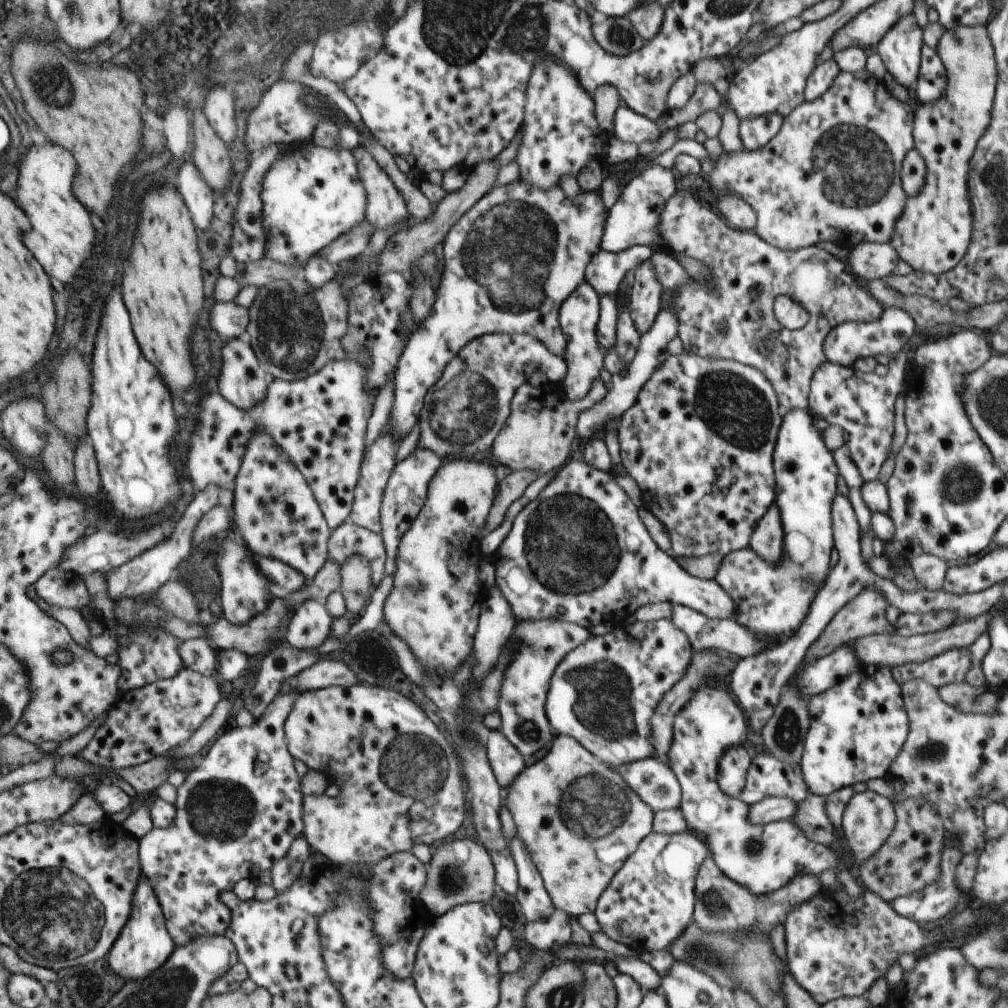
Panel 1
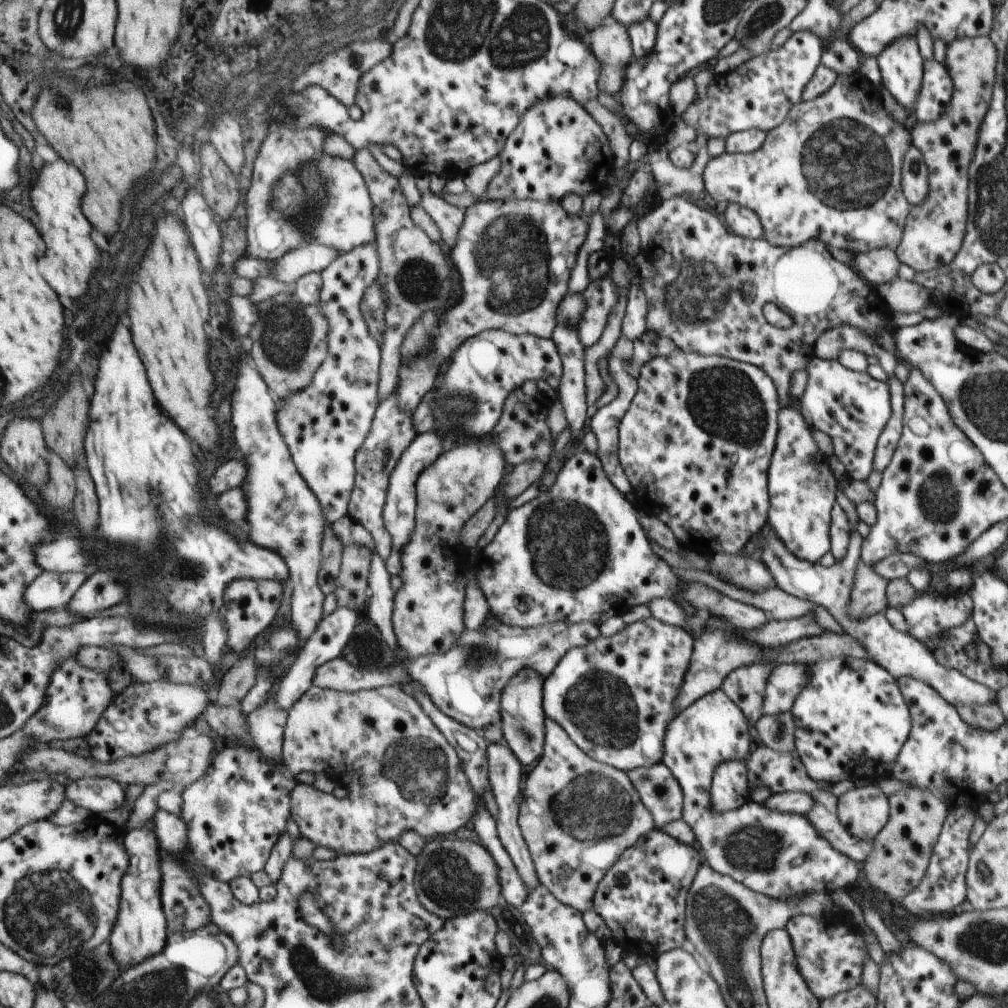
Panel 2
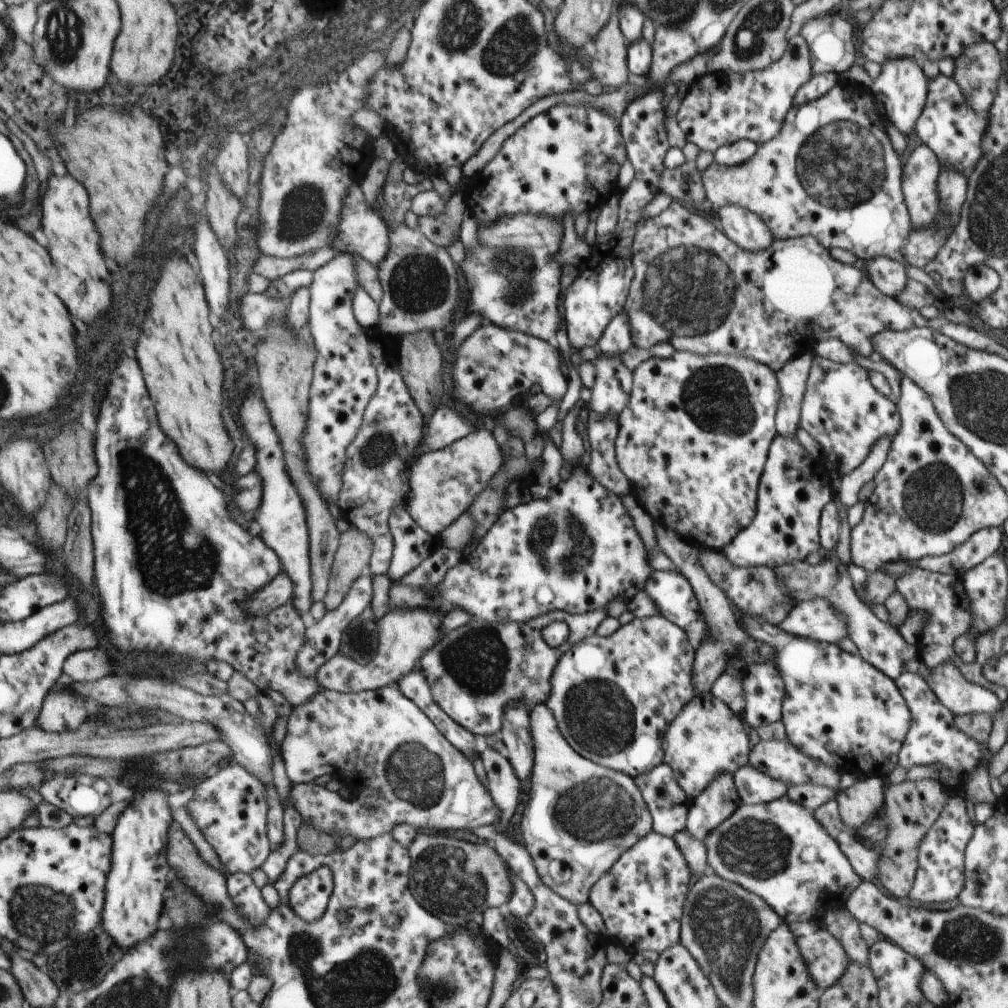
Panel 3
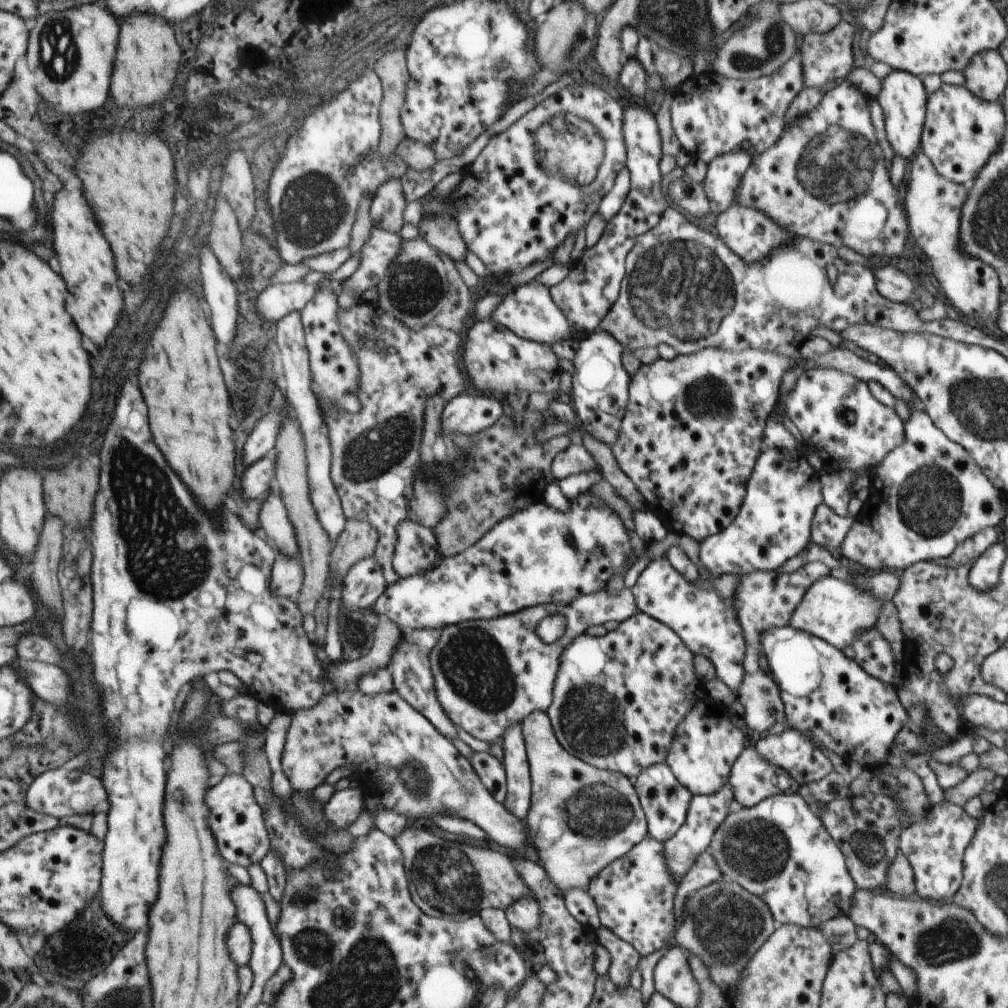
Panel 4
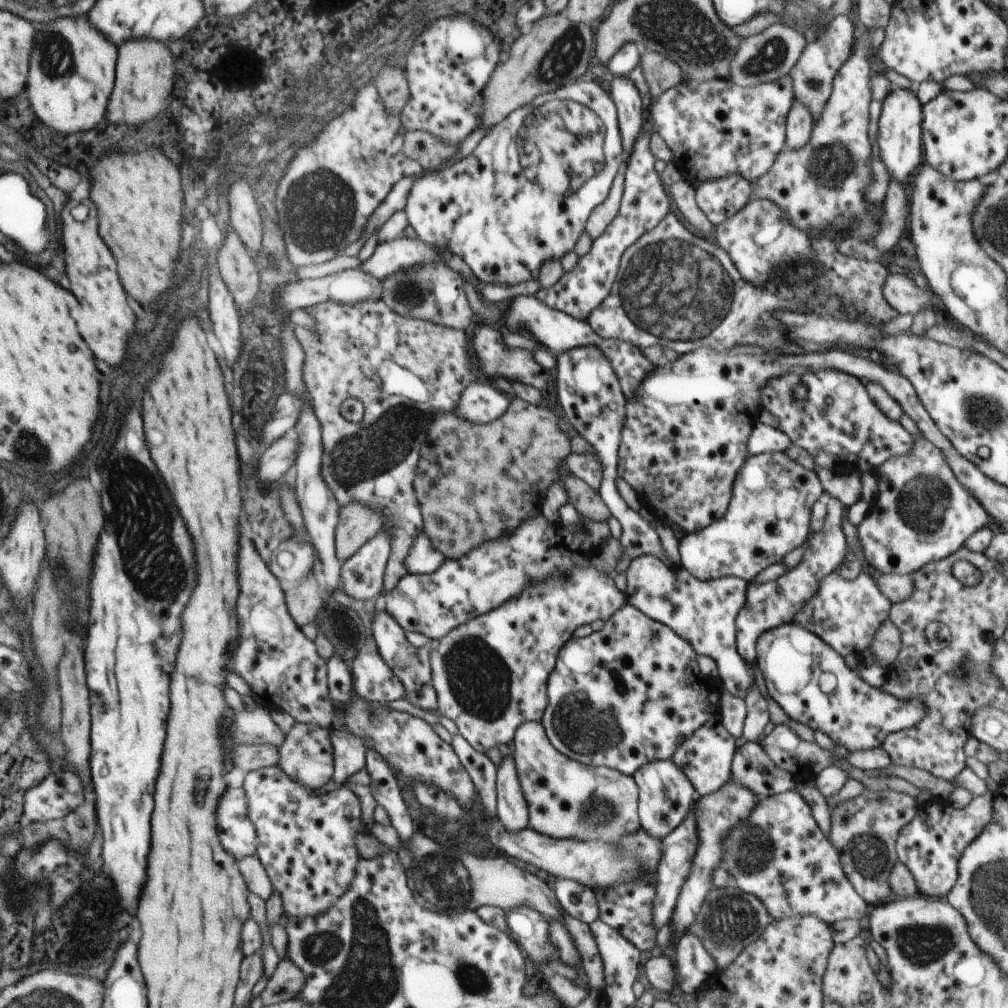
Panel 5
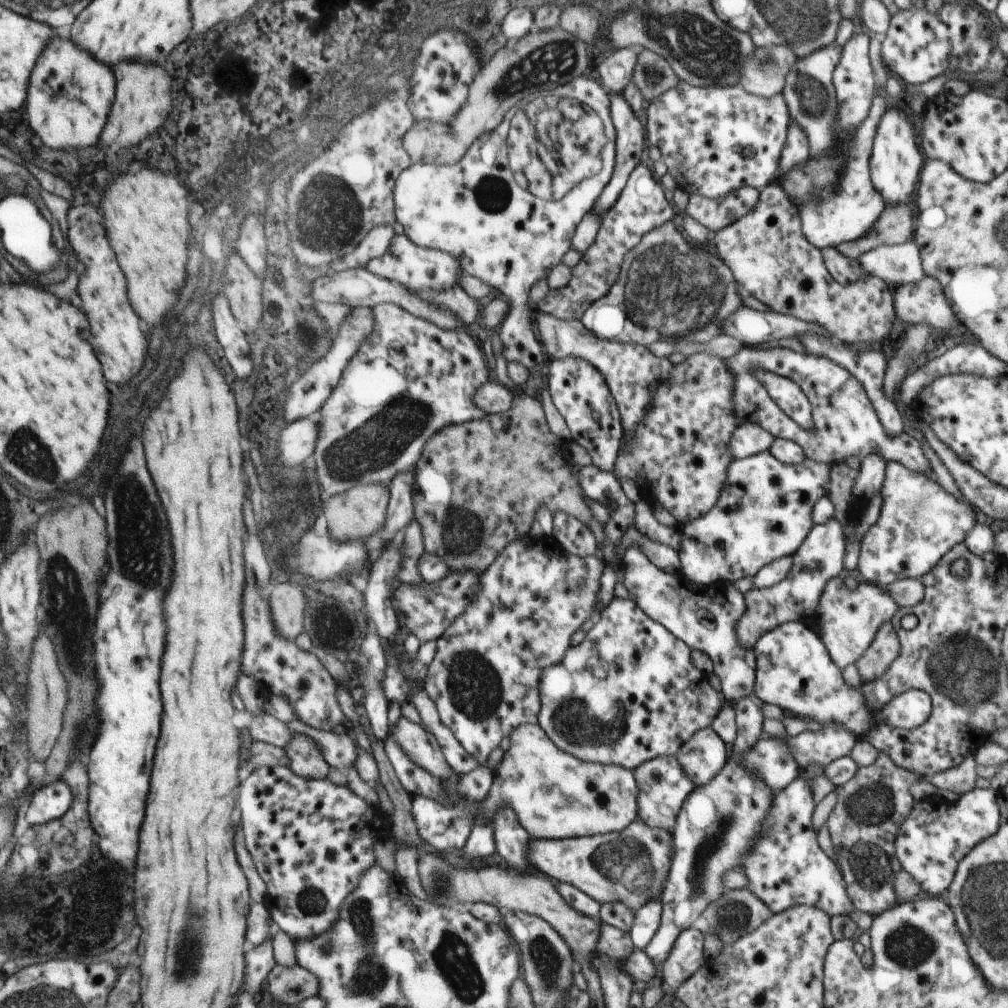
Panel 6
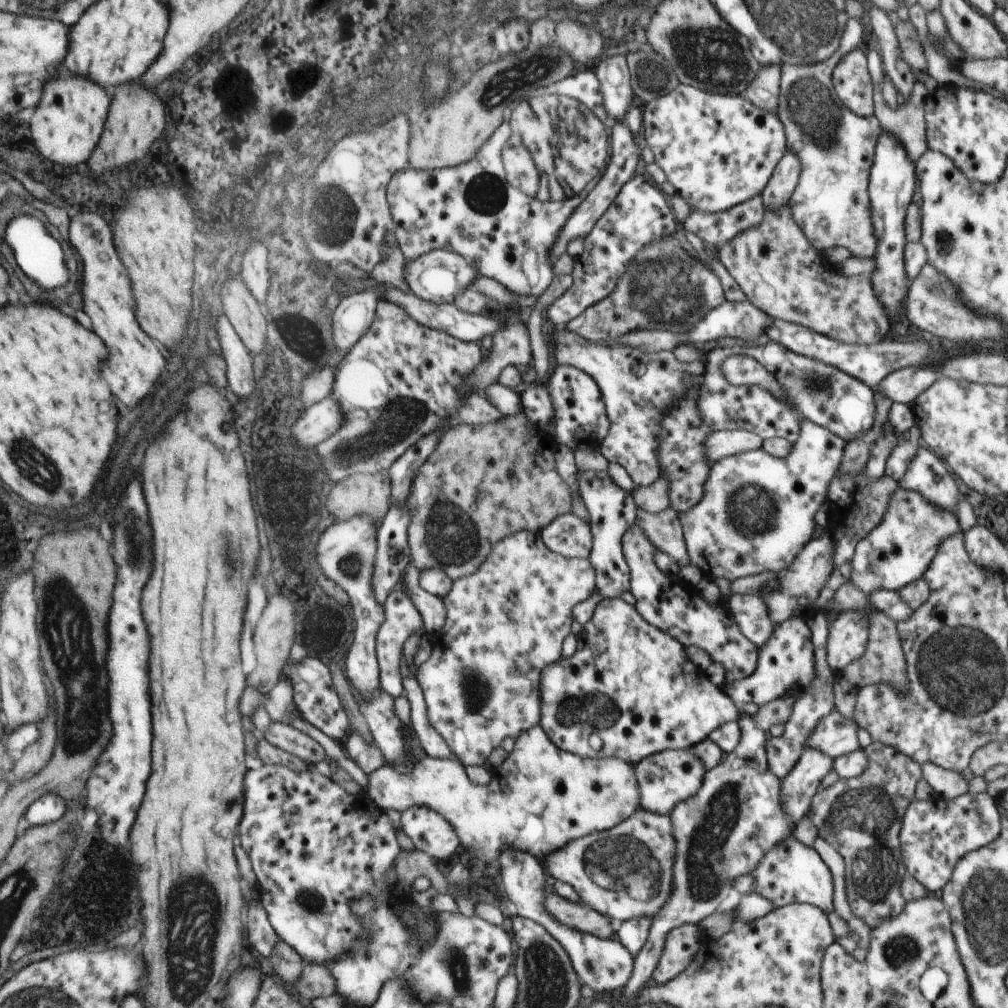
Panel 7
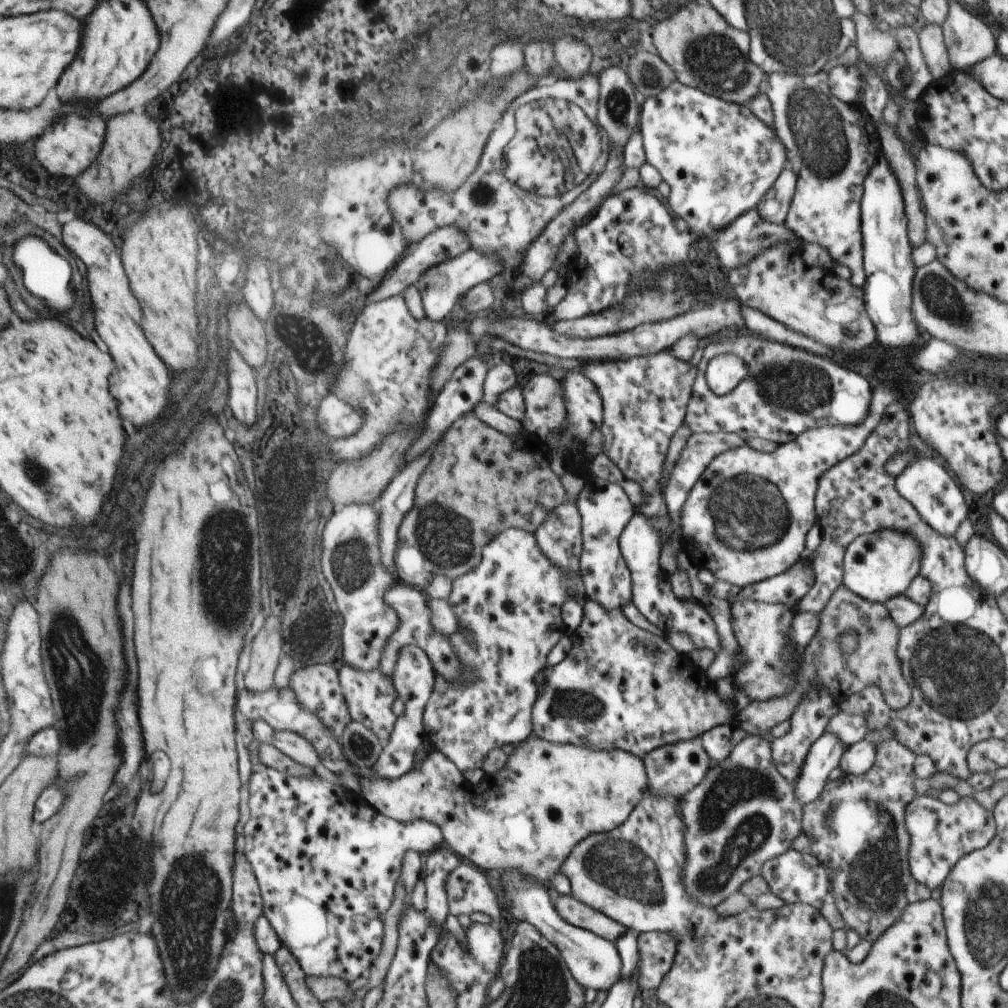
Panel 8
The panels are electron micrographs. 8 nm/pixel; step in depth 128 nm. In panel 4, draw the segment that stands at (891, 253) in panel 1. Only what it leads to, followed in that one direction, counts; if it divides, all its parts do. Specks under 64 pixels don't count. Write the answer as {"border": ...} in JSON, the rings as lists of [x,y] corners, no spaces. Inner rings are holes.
{"border":[[[894,263],[874,270],[877,291],[888,300],[898,304],[910,303],[914,296],[914,282],[894,268]]]}

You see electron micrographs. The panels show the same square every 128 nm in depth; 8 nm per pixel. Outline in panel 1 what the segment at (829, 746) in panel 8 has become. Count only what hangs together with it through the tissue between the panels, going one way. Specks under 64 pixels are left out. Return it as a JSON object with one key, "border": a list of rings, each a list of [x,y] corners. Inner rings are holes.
{"border":[[[702,686],[674,716],[674,740],[668,765],[681,783],[681,811],[692,833],[709,840],[711,856],[721,870],[757,895],[770,894],[784,888],[798,874],[820,876],[826,870],[839,872],[842,860],[826,845],[810,839],[791,820],[768,824],[750,822],[751,807],[740,798],[732,798],[721,790],[717,774],[724,752],[757,738],[751,732],[749,718],[738,698],[730,694],[730,686]]]}

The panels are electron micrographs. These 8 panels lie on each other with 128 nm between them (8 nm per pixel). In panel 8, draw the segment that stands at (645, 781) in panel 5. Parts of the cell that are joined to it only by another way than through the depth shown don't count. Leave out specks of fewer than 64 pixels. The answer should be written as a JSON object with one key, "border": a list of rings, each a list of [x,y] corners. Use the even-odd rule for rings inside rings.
{"border":[[[701,737],[661,746],[644,757],[643,763],[647,776],[647,790],[650,794],[674,796],[679,799],[692,793],[705,780],[709,768],[713,765],[708,751],[702,746]]]}

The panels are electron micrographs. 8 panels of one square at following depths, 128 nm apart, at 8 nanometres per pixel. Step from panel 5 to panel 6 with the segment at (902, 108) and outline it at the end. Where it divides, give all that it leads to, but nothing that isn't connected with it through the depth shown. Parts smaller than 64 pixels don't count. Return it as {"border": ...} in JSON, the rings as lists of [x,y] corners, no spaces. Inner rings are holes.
{"border":[[[894,104],[888,108],[882,117],[882,130],[878,132],[878,146],[874,149],[874,182],[878,182],[878,190],[885,198],[885,206],[898,206],[910,198],[910,194],[918,186],[918,176],[921,176],[922,154],[916,146],[912,124],[894,110]]]}

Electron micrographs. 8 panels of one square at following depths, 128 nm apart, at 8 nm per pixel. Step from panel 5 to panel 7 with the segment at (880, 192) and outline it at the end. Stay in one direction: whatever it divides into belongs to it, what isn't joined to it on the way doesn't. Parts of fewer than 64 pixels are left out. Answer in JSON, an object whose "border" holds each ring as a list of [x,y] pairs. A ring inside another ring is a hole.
{"border":[[[849,18],[845,33],[842,34],[841,48],[833,57],[814,62],[814,64],[784,64],[781,72],[777,114],[781,116],[788,134],[788,152],[796,152],[802,164],[798,186],[789,200],[790,207],[793,208],[794,219],[818,250],[825,251],[842,247],[849,250],[852,257],[873,258],[878,240],[874,236],[874,226],[872,226],[872,210],[870,210],[868,192],[869,172],[876,143],[880,134],[884,132],[884,128],[874,112],[868,117],[854,114],[838,98],[837,91],[833,87],[833,70],[846,54],[852,52],[862,42],[862,34],[864,32],[858,20]]]}

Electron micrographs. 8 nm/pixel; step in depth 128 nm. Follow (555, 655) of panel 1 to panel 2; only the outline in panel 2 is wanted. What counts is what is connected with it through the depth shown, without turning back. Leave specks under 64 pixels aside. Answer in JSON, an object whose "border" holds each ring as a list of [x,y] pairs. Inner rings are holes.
{"border":[[[526,668],[516,677],[509,679],[501,694],[501,721],[504,740],[508,748],[516,754],[522,766],[532,766],[541,756],[546,736],[546,714],[543,709],[544,678],[534,670]]]}

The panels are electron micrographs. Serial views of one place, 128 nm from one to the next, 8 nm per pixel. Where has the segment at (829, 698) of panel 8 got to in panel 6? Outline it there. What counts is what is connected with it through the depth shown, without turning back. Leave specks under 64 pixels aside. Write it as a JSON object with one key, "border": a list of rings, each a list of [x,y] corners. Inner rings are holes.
{"border":[[[775,736],[761,739],[742,758],[741,765],[756,773],[774,793],[785,789],[798,778],[798,763],[792,756],[792,748]]]}

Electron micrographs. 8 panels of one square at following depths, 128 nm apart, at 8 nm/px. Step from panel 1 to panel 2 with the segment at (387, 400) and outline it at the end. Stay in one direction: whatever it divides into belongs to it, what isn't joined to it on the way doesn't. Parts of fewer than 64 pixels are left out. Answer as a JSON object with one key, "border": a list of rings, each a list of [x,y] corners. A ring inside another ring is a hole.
{"border":[[[369,148],[358,149],[352,153],[352,161],[365,177],[366,188],[370,194],[377,227],[378,256],[380,256],[380,274],[377,282],[385,288],[385,298],[389,304],[385,318],[387,329],[381,348],[380,400],[386,400],[394,394],[399,381],[401,356],[405,337],[426,314],[426,312],[444,311],[448,302],[448,292],[452,286],[451,262],[444,256],[442,248],[434,244],[417,223],[413,221],[412,209],[402,190],[398,178],[382,168],[370,153]]]}

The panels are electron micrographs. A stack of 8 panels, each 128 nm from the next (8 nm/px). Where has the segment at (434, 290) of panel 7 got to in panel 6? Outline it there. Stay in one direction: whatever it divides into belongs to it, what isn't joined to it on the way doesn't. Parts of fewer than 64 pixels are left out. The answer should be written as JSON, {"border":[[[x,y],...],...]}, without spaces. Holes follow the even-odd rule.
{"border":[[[404,233],[395,235],[388,250],[380,258],[370,260],[366,264],[366,268],[372,274],[397,282],[412,292],[450,290],[460,281],[462,272],[461,263],[458,262],[457,258],[454,258],[454,255],[448,254],[446,251],[422,248],[422,246],[412,242]]]}

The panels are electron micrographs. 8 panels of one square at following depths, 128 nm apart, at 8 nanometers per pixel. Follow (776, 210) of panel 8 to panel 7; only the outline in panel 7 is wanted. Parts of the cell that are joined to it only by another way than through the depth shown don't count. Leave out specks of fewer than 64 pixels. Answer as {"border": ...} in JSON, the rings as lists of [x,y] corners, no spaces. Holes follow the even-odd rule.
{"border":[[[787,152],[776,168],[772,180],[761,193],[762,204],[770,210],[778,210],[789,204],[795,188],[798,186],[802,164],[796,152]]]}

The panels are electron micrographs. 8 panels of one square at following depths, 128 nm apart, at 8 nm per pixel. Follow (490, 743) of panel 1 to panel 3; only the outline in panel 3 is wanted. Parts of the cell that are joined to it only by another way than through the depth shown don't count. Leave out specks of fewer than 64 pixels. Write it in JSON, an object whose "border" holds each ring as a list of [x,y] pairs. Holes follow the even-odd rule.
{"border":[[[492,747],[481,752],[481,759],[488,778],[488,789],[501,815],[501,818],[498,818],[497,830],[503,834],[508,832],[510,820],[520,803],[520,778],[516,776],[508,758]]]}

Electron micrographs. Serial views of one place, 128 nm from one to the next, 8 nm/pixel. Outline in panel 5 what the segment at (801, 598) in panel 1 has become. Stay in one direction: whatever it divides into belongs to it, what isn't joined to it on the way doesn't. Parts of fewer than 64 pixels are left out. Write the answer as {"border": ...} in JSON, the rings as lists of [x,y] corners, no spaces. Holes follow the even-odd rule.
{"border":[[[760,453],[749,456],[733,489],[729,512],[700,533],[685,533],[679,537],[680,566],[698,580],[730,578],[736,576],[750,582],[766,568],[781,562],[795,548],[804,545],[810,537],[810,516],[814,504],[824,494],[822,482],[816,472],[794,462],[786,453]]]}

